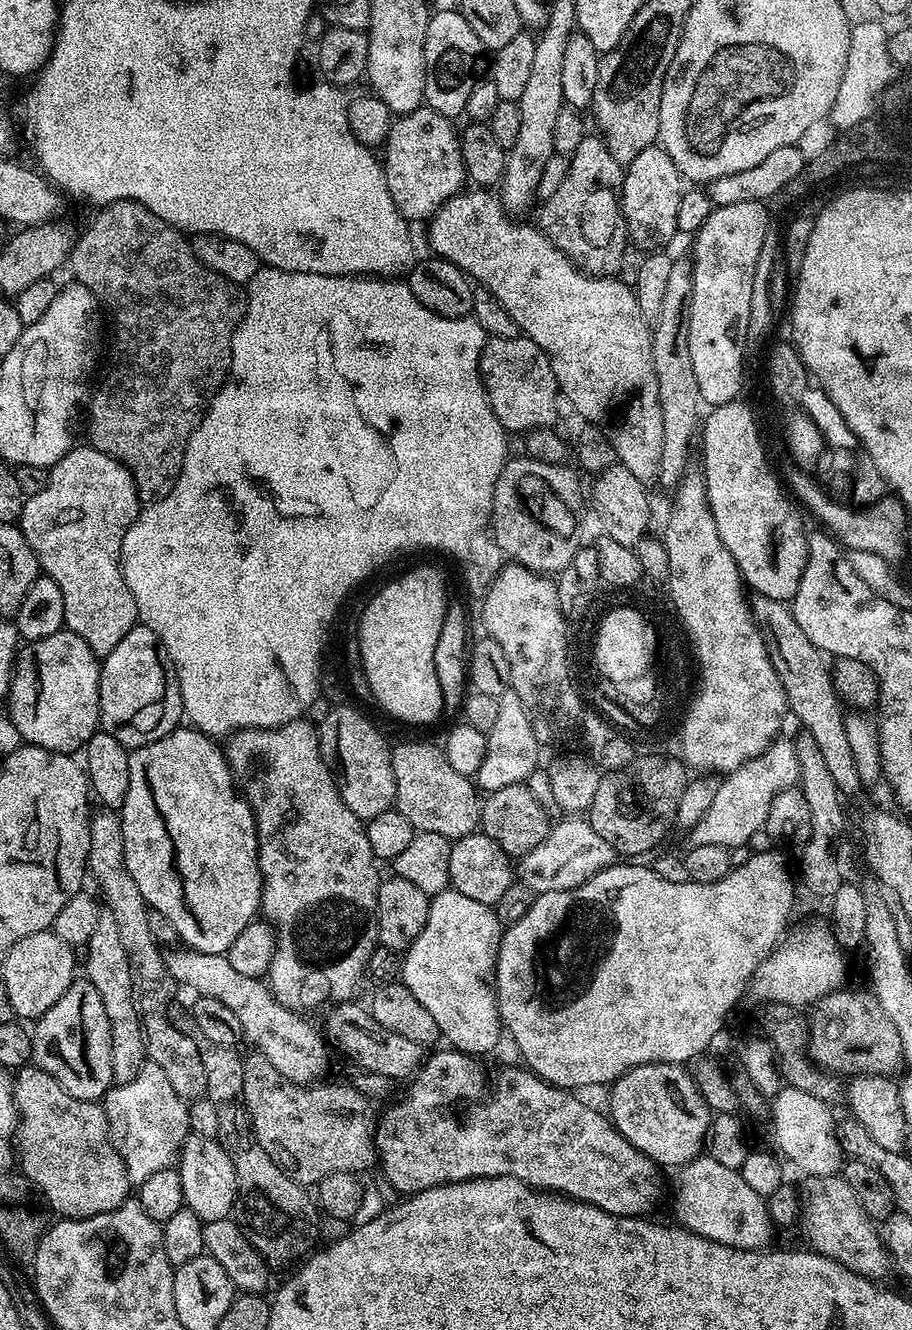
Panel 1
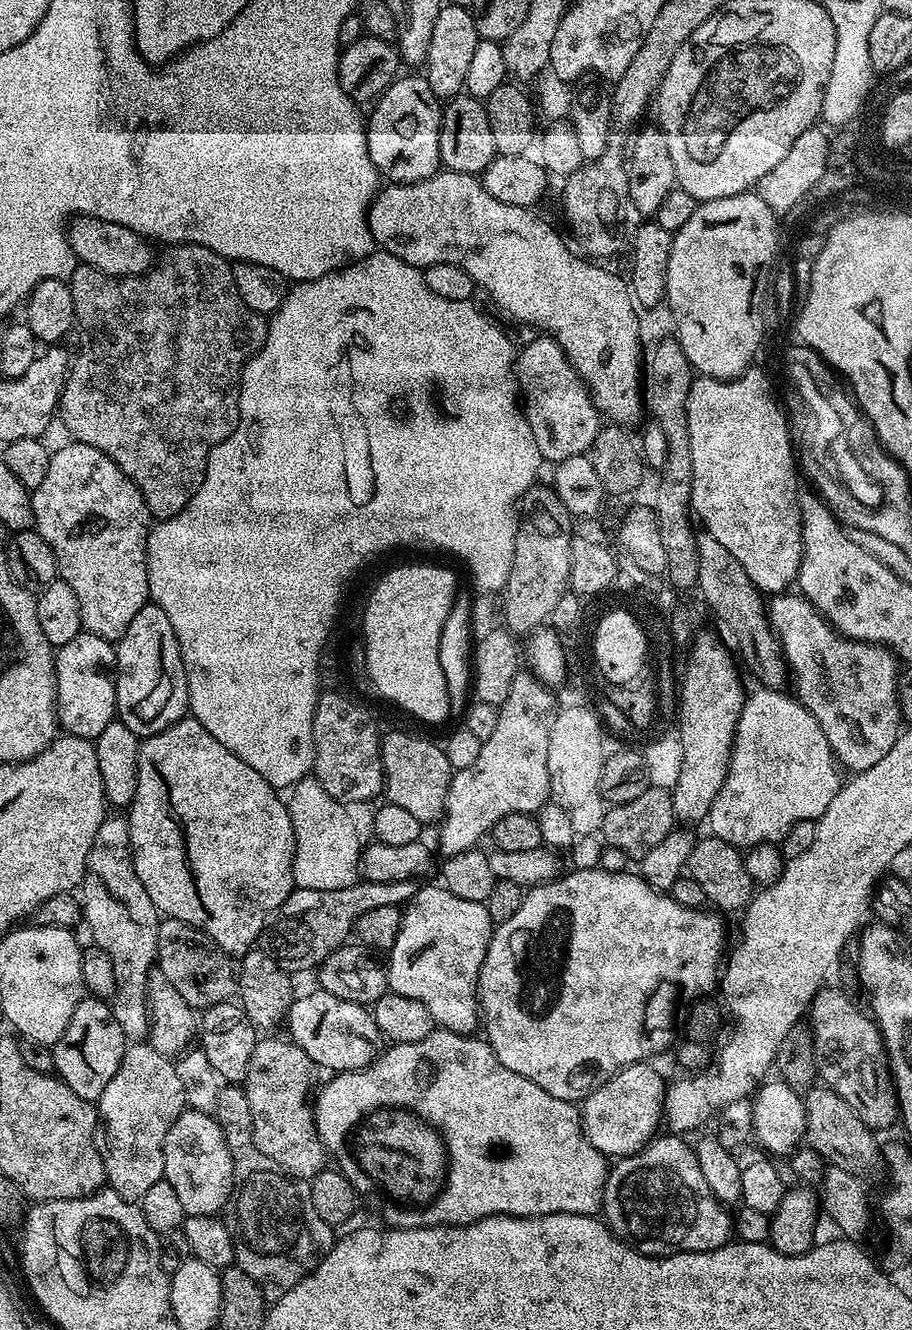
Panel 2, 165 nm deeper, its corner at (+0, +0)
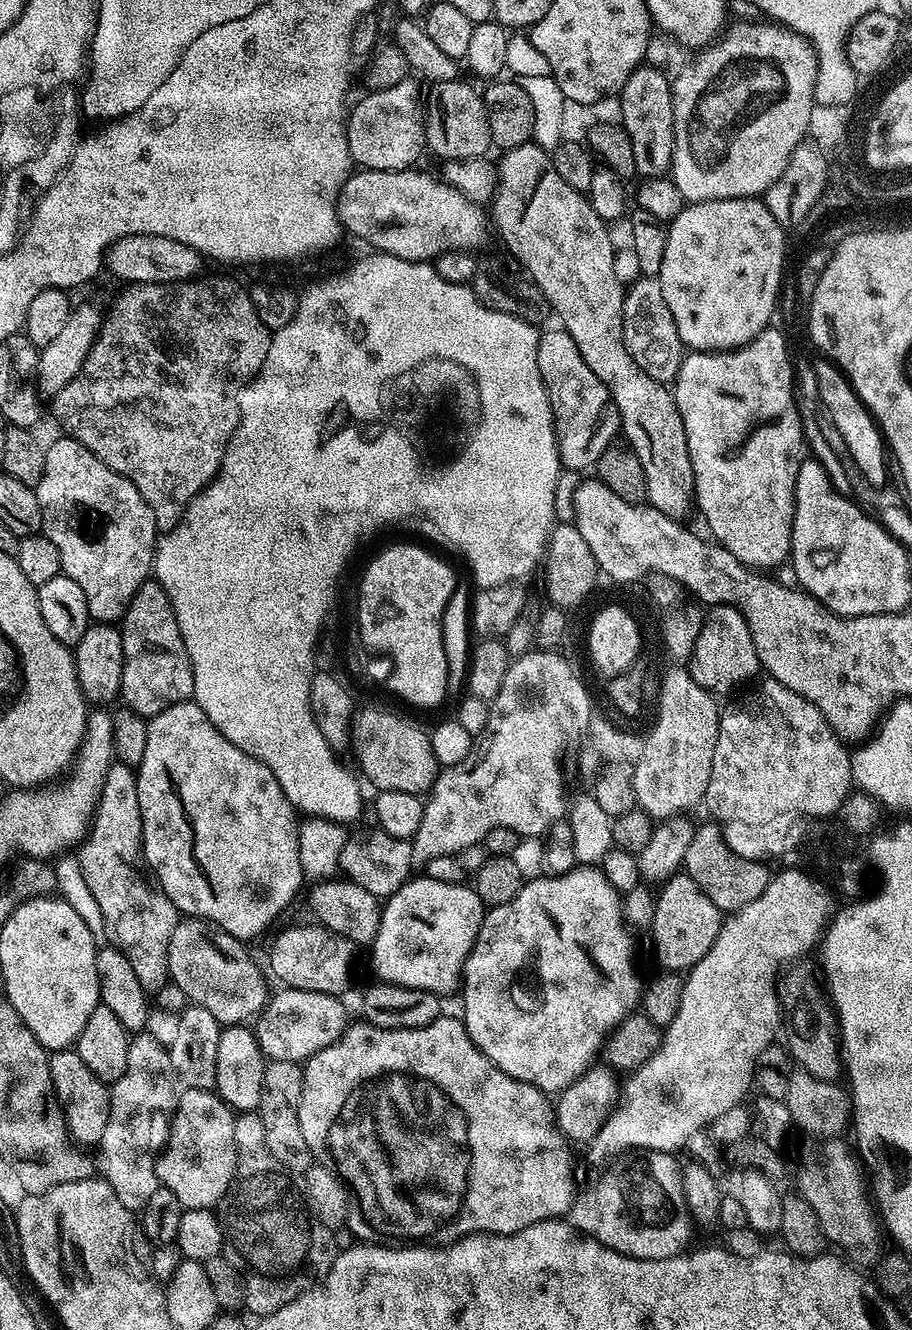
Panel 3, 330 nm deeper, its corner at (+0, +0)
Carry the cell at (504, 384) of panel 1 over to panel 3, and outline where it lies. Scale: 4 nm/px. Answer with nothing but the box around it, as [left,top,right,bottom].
[536,326,621,472]

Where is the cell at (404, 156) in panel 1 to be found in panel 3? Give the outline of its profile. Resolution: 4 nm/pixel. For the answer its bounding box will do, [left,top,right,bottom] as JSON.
[347,78,426,172]

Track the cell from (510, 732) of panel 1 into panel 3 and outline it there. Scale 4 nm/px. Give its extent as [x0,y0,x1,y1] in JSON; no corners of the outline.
[411,650,588,866]

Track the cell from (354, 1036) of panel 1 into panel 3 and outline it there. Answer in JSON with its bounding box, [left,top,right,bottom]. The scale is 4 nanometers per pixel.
[254,987,346,1064]

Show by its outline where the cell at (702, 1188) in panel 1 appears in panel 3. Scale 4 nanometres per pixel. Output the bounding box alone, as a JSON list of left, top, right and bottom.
[594,1150,694,1260]

